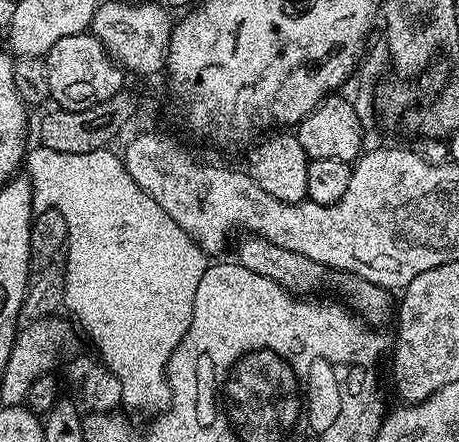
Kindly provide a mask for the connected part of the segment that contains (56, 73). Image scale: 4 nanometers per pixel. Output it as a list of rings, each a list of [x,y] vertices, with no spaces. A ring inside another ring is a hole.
[[[75,34],[58,40],[54,48],[43,57],[46,76],[50,79],[49,99],[62,110],[85,110],[109,102],[115,94],[125,89],[126,74],[104,50],[104,45],[91,34]]]

